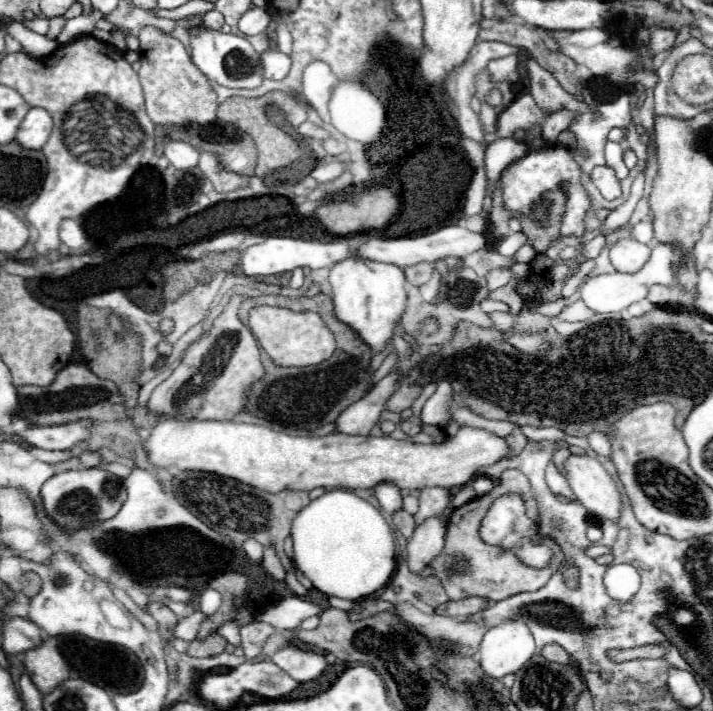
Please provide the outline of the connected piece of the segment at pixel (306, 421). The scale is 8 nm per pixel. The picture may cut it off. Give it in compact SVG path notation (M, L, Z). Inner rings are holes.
M319 293L315 297L299 297L299 299L289 299L283 295L261 295L261 297L251 297L243 301L241 307L253 307L253 305L277 305L277 307L289 307L293 311L315 311L323 317L323 321L333 329L333 335L337 339L337 353L331 363L321 363L315 367L279 367L271 363L267 367L267 373L253 389L249 391L249 403L245 411L253 411L253 415L275 421L283 427L293 427L293 429L303 429L303 431L313 431L319 429L327 423L333 423L339 413L343 413L351 403L359 401L365 397L371 389L371 357L373 351L367 343L361 341L361 337L345 323L341 323L333 315L333 301L329 295Z

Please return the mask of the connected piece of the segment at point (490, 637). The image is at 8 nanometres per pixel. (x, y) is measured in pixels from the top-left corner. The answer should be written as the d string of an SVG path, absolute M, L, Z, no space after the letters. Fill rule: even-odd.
M505 621L483 635L475 659L487 677L501 679L509 673L517 673L533 653L535 641L527 623Z

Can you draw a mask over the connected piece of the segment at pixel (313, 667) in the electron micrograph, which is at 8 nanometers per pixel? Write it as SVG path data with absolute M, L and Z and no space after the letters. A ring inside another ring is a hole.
M285 647L285 649L277 651L271 657L271 661L275 665L279 665L289 677L293 677L299 683L317 679L323 673L323 669L327 667L327 661L321 653L301 651L297 647Z

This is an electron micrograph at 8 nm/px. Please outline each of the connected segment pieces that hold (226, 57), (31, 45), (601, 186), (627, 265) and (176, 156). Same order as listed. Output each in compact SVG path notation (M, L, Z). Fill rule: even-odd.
M211 29L191 35L191 59L209 81L229 89L257 89L265 79L259 53L243 35L221 33Z
M7 23L5 31L9 35L13 35L19 43L23 43L25 53L29 53L31 57L49 57L59 45L57 41L51 41L51 39L47 39L43 35L37 35L27 27L21 29L21 23Z
M609 165L595 167L593 173L591 173L591 181L593 181L593 185L601 191L601 195L603 195L607 201L619 199L619 197L623 195L623 191L621 191L621 181L617 179L615 171L613 171Z
M621 239L611 247L611 263L619 273L635 273L639 271L651 255L651 247L643 245L635 239Z
M167 141L163 153L171 161L173 167L183 169L183 171L195 167L197 159L199 159L199 151L185 141Z

